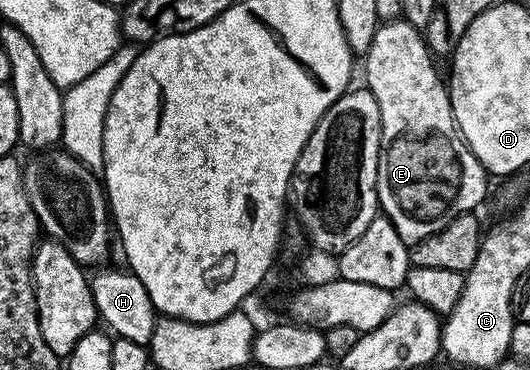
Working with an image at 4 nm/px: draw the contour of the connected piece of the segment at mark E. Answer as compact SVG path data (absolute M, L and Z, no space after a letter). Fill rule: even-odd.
M404 20L380 23L375 32L375 40L371 40L371 48L363 56L363 62L365 62L364 85L375 96L375 100L379 104L379 112L381 113L381 147L379 148L379 168L377 169L377 204L380 213L384 217L389 218L391 224L395 224L395 232L399 232L399 236L410 244L422 242L427 236L447 228L447 224L451 224L451 220L455 220L461 214L476 211L478 209L476 206L485 198L485 178L487 179L487 172L481 167L479 160L471 152L471 148L466 144L464 138L461 137L460 130L457 129L457 121L453 119L449 91L442 75L441 78L437 75L437 66L433 61L435 61L434 55L429 47L425 45L422 31L415 29L411 23Z

